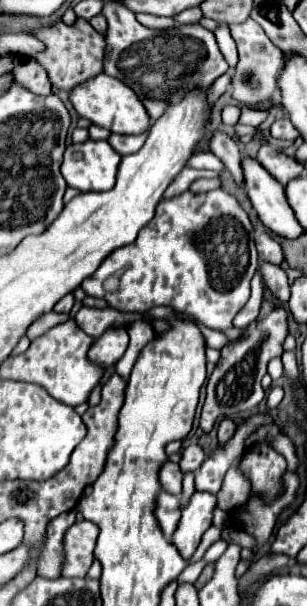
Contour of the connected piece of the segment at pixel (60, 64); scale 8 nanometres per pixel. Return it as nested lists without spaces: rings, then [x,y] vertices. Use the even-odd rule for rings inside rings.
[[[77,19],[77,23],[73,27],[67,27],[65,23],[57,23],[49,29],[37,31],[35,37],[47,45],[47,49],[43,53],[35,55],[35,59],[47,69],[49,79],[55,89],[69,91],[69,89],[81,85],[81,81],[87,81],[89,77],[97,77],[97,73],[103,71],[105,37],[101,33],[97,33],[89,25],[89,21]]]

